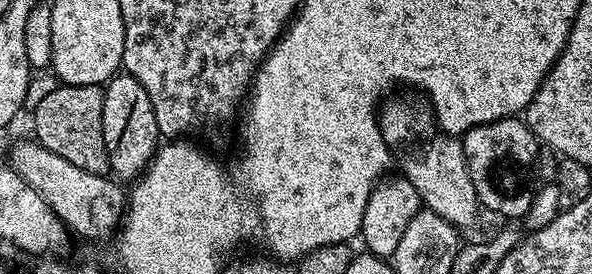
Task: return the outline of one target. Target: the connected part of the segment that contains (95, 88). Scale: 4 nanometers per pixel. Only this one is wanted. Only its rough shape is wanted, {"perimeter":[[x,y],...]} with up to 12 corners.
{"perimeter":[[61,84],[38,102],[32,135],[51,154],[109,172],[104,87]]}

